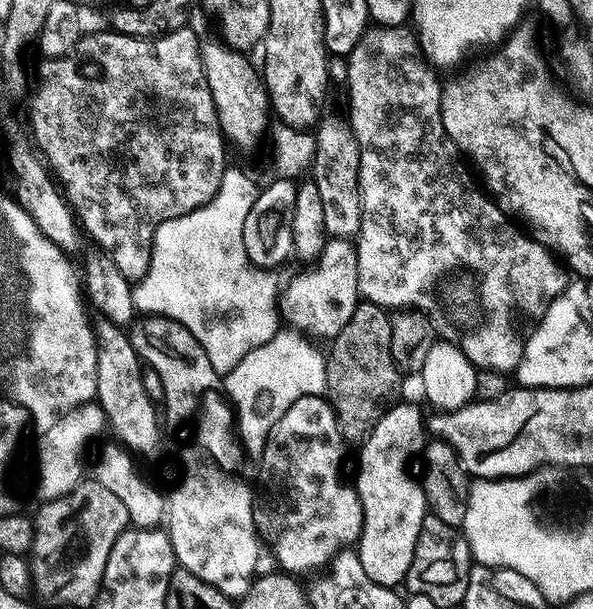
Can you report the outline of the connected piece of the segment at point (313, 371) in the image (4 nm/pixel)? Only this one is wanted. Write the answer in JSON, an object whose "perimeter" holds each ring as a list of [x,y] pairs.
{"perimeter":[[[280,329],[270,342],[251,351],[248,358],[250,370],[239,367],[225,375],[224,390],[237,417],[238,437],[243,450],[245,447],[252,460],[260,459],[270,429],[298,397],[325,394],[327,360],[325,354],[314,346],[299,331]]]}

